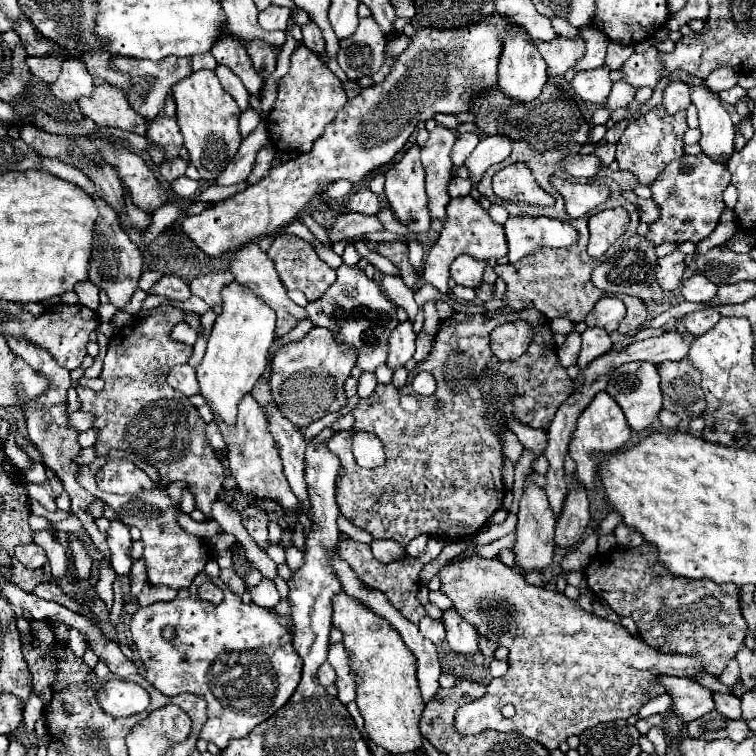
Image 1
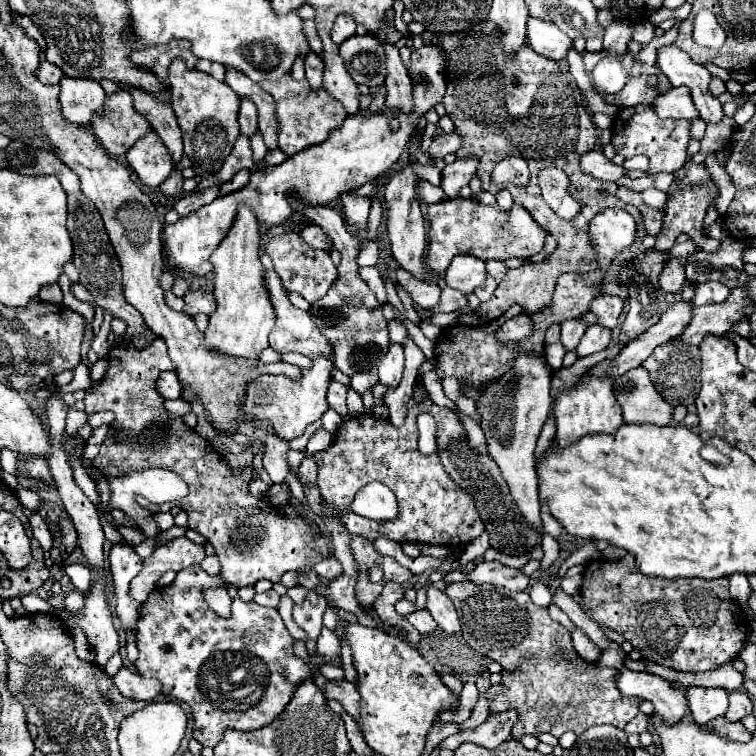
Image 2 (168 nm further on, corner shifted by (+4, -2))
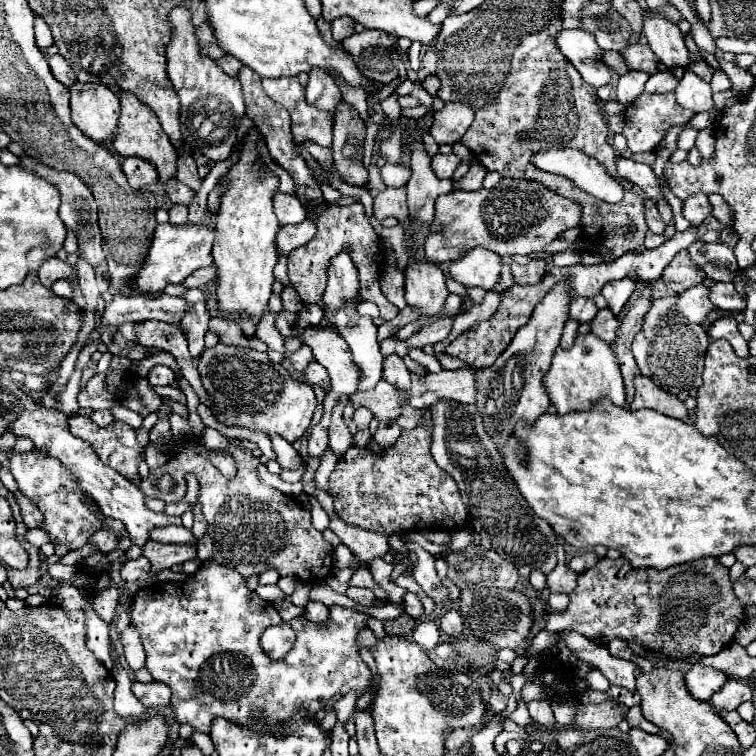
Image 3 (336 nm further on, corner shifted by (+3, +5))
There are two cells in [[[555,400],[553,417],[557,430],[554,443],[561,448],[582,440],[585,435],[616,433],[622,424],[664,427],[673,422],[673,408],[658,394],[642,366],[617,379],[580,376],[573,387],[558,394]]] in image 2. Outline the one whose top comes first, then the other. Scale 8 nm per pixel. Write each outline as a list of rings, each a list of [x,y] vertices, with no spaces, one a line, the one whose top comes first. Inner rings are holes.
[[[644,367],[631,369],[614,379],[613,392],[625,424],[672,425],[673,408],[658,394]]]
[[[580,376],[576,384],[569,390],[557,395],[553,410],[555,418],[556,438],[554,443],[561,448],[568,447],[582,440],[585,435],[597,433],[613,434],[625,424],[623,414],[613,392],[613,378]]]

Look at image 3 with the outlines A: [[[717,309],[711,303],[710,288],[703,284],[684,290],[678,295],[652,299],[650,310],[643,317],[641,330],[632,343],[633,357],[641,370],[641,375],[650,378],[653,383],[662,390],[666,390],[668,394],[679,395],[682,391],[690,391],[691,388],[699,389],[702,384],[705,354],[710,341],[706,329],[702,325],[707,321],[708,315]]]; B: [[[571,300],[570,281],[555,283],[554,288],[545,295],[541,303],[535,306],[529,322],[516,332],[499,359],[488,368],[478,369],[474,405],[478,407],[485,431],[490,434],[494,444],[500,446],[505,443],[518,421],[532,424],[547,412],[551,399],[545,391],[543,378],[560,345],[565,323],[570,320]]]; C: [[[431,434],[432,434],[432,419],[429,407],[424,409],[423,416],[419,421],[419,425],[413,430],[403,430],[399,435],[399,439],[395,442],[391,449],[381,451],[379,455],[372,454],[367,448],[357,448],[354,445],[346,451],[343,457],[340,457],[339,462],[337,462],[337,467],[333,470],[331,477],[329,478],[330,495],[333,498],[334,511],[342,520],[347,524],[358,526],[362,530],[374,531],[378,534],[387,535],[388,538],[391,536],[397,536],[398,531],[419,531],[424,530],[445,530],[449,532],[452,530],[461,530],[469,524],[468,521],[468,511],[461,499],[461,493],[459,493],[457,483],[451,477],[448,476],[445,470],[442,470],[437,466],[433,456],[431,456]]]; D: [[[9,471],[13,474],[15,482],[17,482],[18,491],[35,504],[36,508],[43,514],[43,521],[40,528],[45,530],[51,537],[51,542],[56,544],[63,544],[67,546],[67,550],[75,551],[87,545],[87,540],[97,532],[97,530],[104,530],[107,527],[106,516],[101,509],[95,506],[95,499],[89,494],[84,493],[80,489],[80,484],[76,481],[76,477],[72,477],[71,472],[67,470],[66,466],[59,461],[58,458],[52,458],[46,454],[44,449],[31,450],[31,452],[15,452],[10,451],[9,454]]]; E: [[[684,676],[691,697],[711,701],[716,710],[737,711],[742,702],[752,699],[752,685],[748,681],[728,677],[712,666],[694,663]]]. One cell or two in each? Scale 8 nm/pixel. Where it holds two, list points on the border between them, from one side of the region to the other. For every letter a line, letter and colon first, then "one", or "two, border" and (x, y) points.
A: two, border (678, 295), (675, 301), (675, 308), (689, 321), (701, 325)
B: one
C: one
D: one
E: two, border (728, 677), (710, 697), (710, 700)

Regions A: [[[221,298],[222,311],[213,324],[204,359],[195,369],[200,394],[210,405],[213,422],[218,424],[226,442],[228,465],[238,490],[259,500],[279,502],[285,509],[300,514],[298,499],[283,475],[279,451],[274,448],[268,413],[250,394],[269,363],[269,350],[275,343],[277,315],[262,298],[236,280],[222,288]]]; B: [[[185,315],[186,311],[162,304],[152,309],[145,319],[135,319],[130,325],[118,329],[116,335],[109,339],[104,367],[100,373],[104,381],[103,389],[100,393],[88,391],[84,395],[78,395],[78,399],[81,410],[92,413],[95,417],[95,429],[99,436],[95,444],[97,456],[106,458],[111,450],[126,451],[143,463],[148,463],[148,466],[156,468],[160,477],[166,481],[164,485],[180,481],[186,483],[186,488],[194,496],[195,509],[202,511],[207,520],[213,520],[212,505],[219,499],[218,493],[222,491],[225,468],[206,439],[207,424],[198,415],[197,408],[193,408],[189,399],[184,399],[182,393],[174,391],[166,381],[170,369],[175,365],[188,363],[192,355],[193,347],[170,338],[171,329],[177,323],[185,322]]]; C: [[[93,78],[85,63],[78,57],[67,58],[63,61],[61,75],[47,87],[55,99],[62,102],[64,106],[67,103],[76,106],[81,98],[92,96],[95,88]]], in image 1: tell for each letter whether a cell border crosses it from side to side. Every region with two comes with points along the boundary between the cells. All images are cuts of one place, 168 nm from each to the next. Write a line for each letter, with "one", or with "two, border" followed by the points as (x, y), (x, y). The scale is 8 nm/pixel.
A: two, border (249, 393), (246, 393), (236, 404), (236, 414), (232, 423), (227, 423), (211, 408)
B: one
C: one

